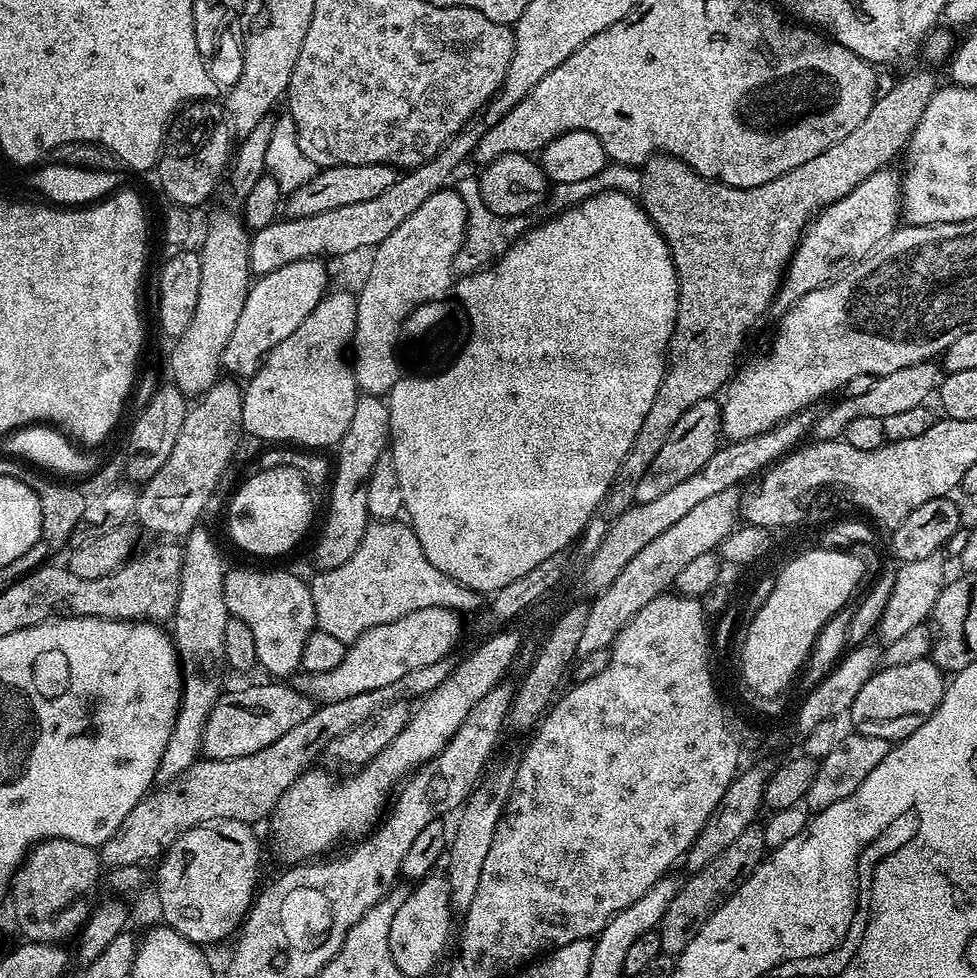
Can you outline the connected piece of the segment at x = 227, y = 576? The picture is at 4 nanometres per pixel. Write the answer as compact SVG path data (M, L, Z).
M229 567L224 574L224 597L229 617L246 622L254 634L257 665L272 675L269 677L291 677L299 669L306 638L310 638L316 628L311 587L292 572Z

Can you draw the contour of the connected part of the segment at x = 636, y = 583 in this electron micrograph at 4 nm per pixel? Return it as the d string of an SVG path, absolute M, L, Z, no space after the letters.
M735 488L722 490L722 494L714 494L711 498L705 498L699 506L693 506L679 522L674 522L674 526L669 526L644 549L638 550L638 554L626 562L622 574L618 574L605 592L593 599L596 601L588 604L586 627L582 629L582 638L578 641L579 655L611 648L614 638L626 626L626 622L630 622L630 618L634 618L634 614L638 614L646 602L654 602L654 598L665 595L675 585L678 573L691 560L707 552L716 552L720 543L738 527L741 516L741 493Z

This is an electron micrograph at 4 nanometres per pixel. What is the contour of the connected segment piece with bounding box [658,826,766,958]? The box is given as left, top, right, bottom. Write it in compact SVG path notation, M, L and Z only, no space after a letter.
M753 826L742 830L742 834L738 834L738 838L734 838L734 842L730 842L730 846L726 846L726 850L718 854L718 858L714 858L714 862L691 873L688 879L692 880L686 881L685 884L683 881L677 887L674 902L666 906L666 914L662 914L660 919L658 931L661 953L673 958L681 956L686 946L694 942L694 934L698 934L704 923L747 882L750 874L754 874L756 867L763 862L765 855L763 827Z

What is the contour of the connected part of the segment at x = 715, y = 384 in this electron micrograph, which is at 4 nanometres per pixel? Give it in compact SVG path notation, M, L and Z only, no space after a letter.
M912 72L909 76L902 77L889 92L881 91L877 95L870 114L851 134L846 134L842 142L822 150L818 158L810 158L810 162L794 166L794 170L786 170L786 174L770 182L762 182L762 186L735 188L719 184L717 180L699 176L676 156L649 156L642 165L639 169L638 196L644 213L650 217L668 243L680 283L678 314L668 343L666 367L658 386L658 394L654 394L654 403L650 406L646 419L642 421L642 430L638 430L634 437L630 454L622 458L622 466L618 466L618 474L614 474L612 485L606 490L602 502L598 502L590 522L586 522L584 531L580 534L578 547L581 557L592 556L594 550L602 546L602 538L606 538L612 523L622 518L629 506L636 503L634 486L638 486L638 478L646 474L650 462L654 462L658 450L662 450L666 438L670 438L670 430L674 430L678 418L682 418L682 414L686 414L686 410L690 410L690 406L695 406L697 402L713 399L733 379L737 371L736 355L739 354L748 331L763 318L767 308L773 307L776 294L780 291L780 282L784 279L784 270L796 252L805 228L812 223L813 216L826 205L838 202L838 198L846 198L846 194L850 194L854 186L862 186L862 182L866 182L870 174L889 167L893 163L892 159L896 155L897 159L907 149L908 140L914 134L914 126L918 126L918 118L922 118L922 110L926 110L930 98L934 98L937 87L938 81L932 72Z

